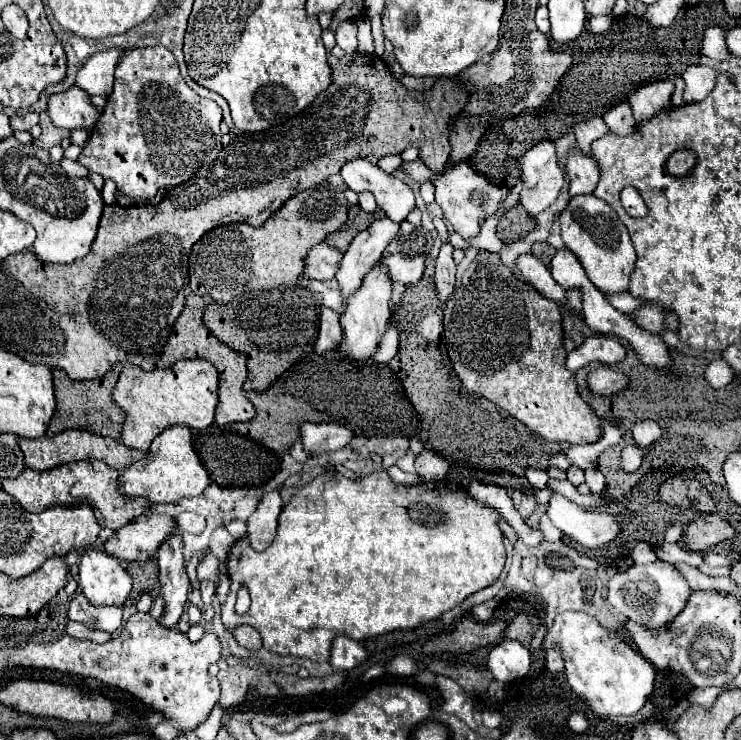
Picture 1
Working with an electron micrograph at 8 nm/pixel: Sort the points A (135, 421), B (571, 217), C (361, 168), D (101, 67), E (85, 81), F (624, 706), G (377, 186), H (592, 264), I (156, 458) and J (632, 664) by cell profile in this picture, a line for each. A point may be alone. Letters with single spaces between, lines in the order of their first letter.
A
B H
C G
D E
F J
I

